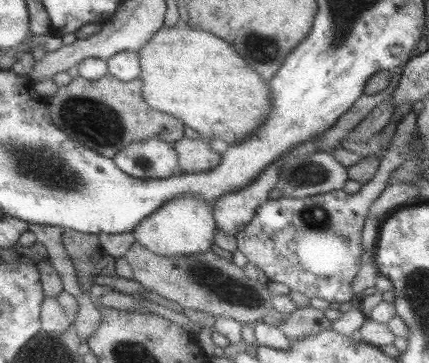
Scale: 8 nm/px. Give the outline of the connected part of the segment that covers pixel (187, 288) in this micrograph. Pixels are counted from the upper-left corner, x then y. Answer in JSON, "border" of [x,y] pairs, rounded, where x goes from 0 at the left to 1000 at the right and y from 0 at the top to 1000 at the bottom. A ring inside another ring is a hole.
{"border":[[[317,664],[291,705],[310,744],[310,771],[382,821],[413,832],[429,854],[473,857],[501,876],[531,873],[592,895],[634,860],[636,815],[625,785],[578,766],[545,722],[490,686],[450,702],[378,705]]]}

